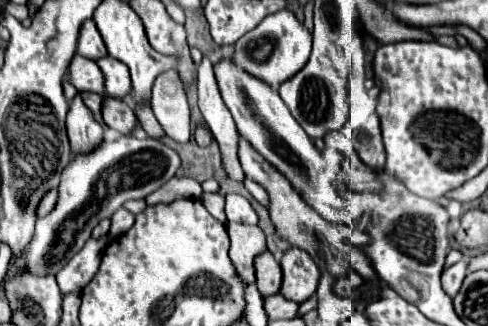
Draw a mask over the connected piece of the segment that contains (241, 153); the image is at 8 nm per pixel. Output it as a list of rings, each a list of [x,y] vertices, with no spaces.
[[[238,137],[238,159],[240,165],[244,169],[244,175],[252,181],[256,181],[260,187],[266,189],[268,197],[270,197],[270,205],[268,205],[268,213],[270,213],[270,221],[276,229],[276,233],[288,241],[292,247],[298,247],[306,253],[310,253],[318,263],[324,265],[324,269],[330,273],[332,279],[338,277],[348,277],[350,273],[350,265],[340,265],[340,259],[344,257],[342,253],[342,245],[344,245],[344,237],[338,231],[336,225],[326,223],[318,213],[314,213],[314,209],[310,209],[300,197],[298,193],[290,187],[290,183],[244,139]]]

